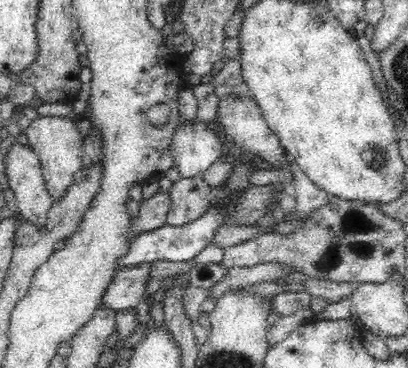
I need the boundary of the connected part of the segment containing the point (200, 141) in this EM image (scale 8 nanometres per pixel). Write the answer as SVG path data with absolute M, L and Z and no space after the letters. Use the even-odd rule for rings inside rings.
M191 119L181 120L167 150L182 178L193 178L207 172L221 156L223 147L222 139L211 124Z

